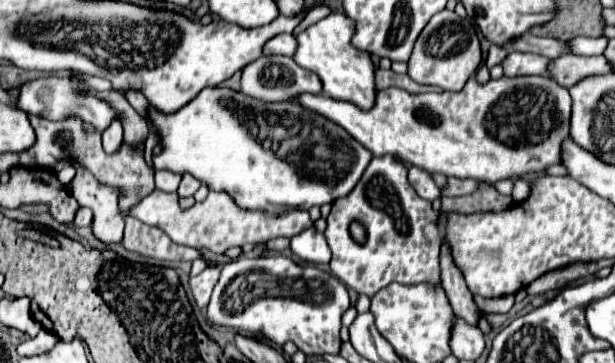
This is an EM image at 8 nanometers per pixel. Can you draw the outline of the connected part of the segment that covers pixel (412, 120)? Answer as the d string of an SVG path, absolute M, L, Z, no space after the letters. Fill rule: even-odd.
M473 76L459 94L457 92L409 94L401 88L387 88L387 90L377 90L375 106L373 110L367 112L351 102L333 100L323 94L303 94L295 102L343 126L373 156L391 154L397 160L411 166L419 166L431 174L439 172L461 180L473 178L489 184L497 184L499 180L523 178L527 174L543 174L549 166L561 164L561 146L567 138L571 138L569 90L557 86L557 82L553 82L553 78L547 76L515 76L515 78L503 76L499 80L489 80L487 84L479 84Z

